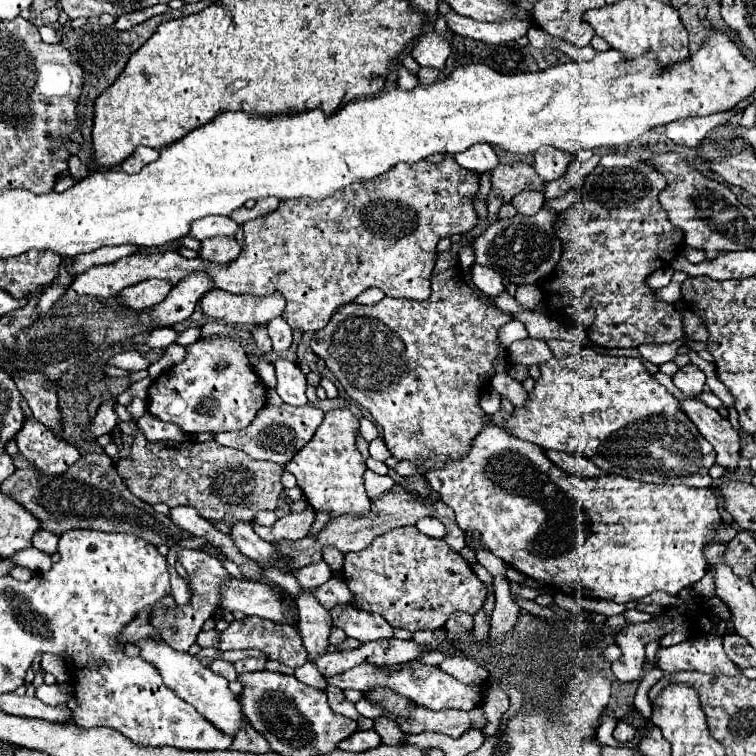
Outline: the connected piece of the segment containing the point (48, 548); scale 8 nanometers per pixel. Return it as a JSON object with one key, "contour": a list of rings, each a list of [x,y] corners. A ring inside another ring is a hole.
{"contour":[[[38,530],[32,536],[32,546],[38,548],[40,552],[44,552],[44,554],[54,554],[56,546],[58,546],[58,534],[52,534],[52,532],[46,532],[46,530]]]}

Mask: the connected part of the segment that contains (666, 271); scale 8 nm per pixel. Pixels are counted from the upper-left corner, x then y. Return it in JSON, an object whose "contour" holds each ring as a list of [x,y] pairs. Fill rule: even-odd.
{"contour":[[[662,268],[662,270],[656,270],[656,272],[648,278],[648,284],[650,284],[654,290],[658,290],[658,288],[666,286],[666,284],[670,282],[670,278],[672,278],[672,270],[670,270],[670,268]]]}

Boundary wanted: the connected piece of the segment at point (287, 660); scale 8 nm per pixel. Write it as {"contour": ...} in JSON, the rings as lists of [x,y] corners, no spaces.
{"contour":[[[256,616],[246,618],[246,620],[234,620],[224,632],[220,632],[218,650],[226,652],[226,650],[246,650],[246,648],[256,648],[268,654],[270,660],[278,660],[290,668],[298,668],[308,662],[308,652],[302,644],[302,636],[298,628],[288,626],[288,624],[274,624],[270,620],[262,620]]]}

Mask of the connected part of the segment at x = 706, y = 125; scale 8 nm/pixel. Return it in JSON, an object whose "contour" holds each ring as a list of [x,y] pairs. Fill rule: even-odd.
{"contour":[[[728,110],[724,114],[714,114],[714,116],[706,116],[706,118],[678,120],[678,122],[672,122],[670,126],[666,126],[666,136],[678,146],[690,146],[692,148],[692,146],[698,146],[706,138],[706,132],[728,122],[734,114],[736,112]]]}

